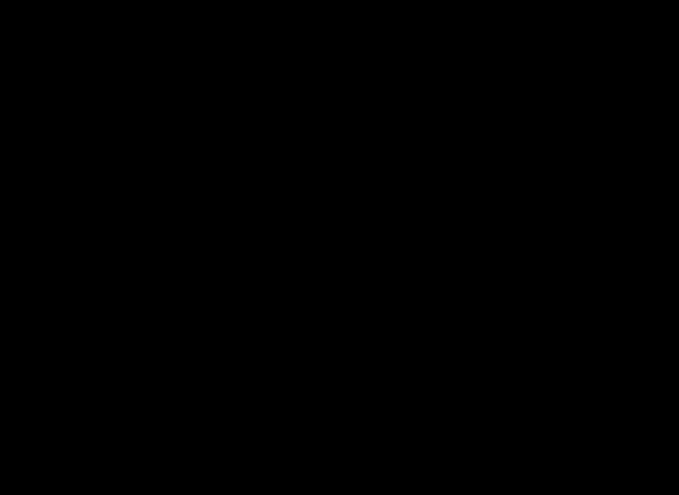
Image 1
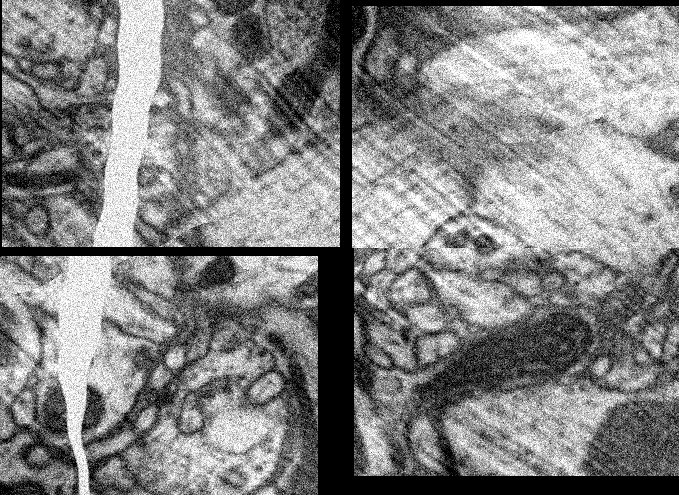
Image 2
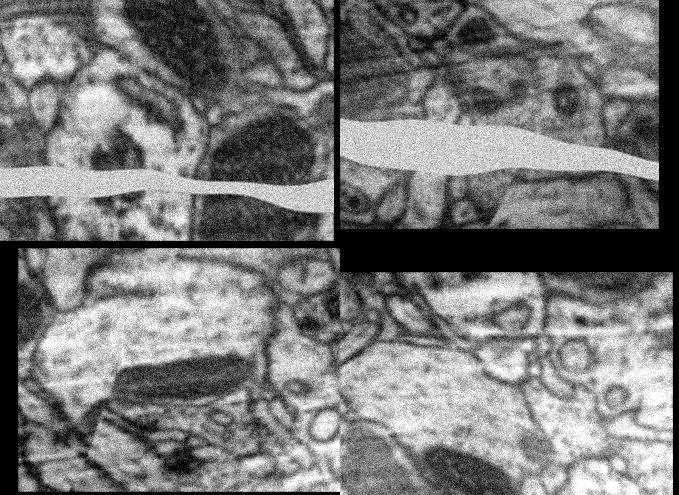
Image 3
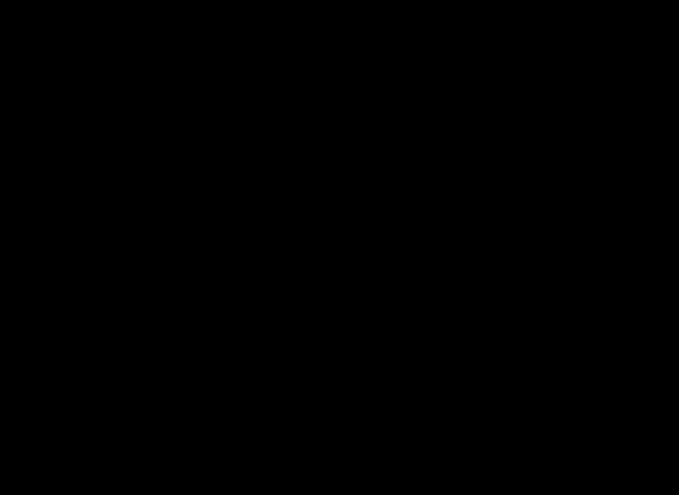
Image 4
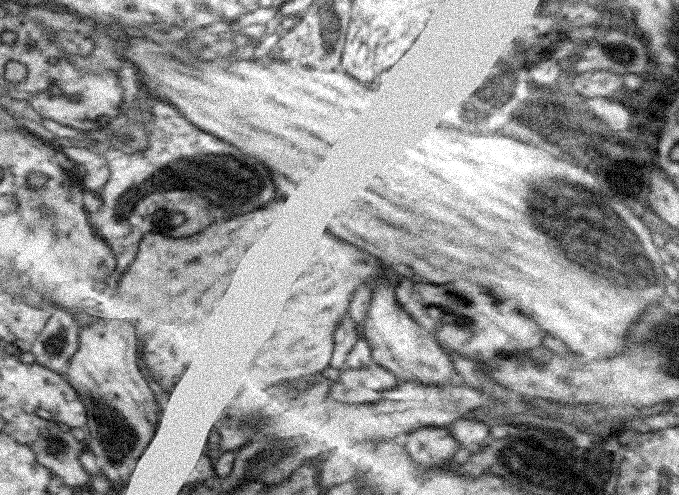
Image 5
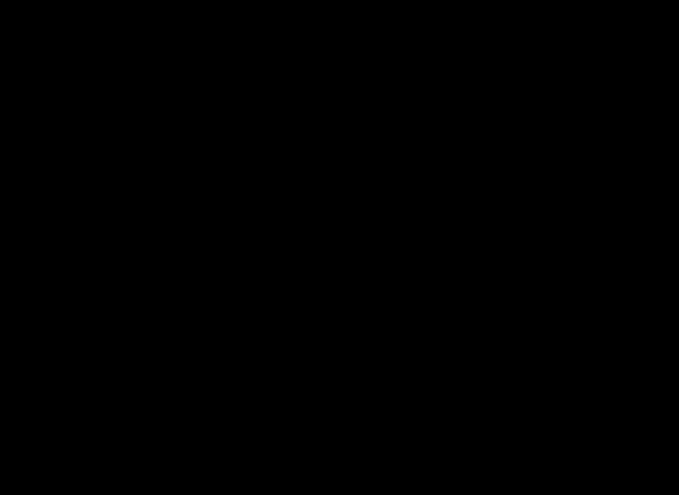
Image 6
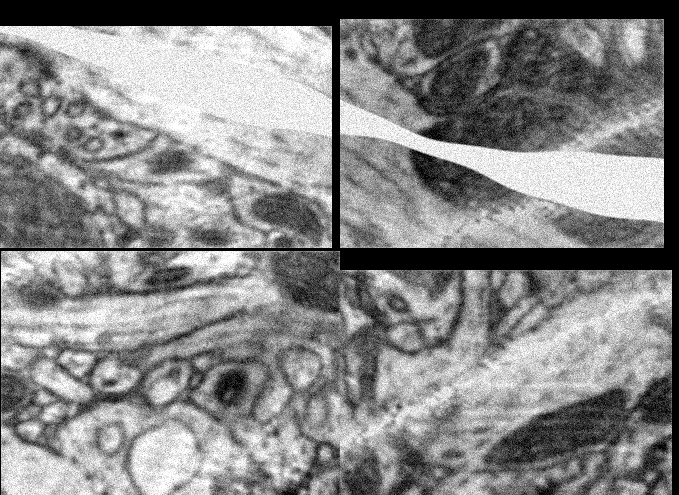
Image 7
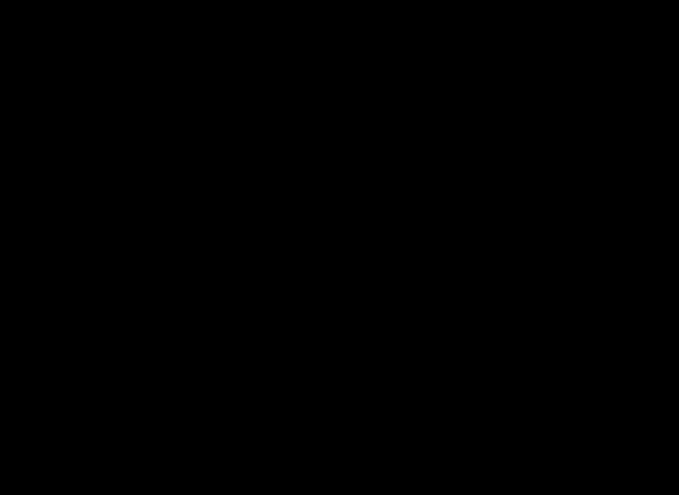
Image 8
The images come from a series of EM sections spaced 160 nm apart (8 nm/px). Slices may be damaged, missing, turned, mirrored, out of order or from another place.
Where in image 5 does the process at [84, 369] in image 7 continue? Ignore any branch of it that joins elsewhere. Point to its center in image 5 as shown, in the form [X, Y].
[373, 379]

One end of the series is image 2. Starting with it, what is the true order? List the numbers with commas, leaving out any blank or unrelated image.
2, 5, 7, 3

